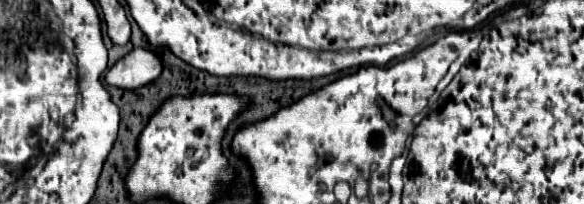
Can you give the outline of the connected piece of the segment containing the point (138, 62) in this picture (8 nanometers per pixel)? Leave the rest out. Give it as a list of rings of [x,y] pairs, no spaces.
[[[137,47],[107,71],[105,81],[119,89],[137,89],[151,83],[159,75],[161,59],[153,51]]]

